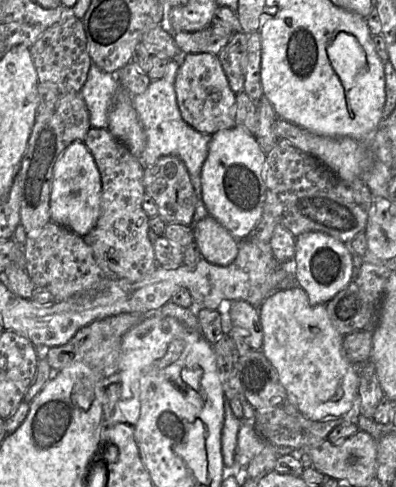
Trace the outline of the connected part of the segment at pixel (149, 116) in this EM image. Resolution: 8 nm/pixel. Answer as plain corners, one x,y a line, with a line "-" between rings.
170,60
165,75
161,79
151,81
144,93
133,95
132,102
146,135
146,146
141,158
139,158
143,166
145,168
151,166
161,156
174,155
179,157
187,167
197,196
192,222
193,227
201,219
209,215
202,198
201,170
208,155
211,135
196,131
181,116
174,88
179,67
180,61

